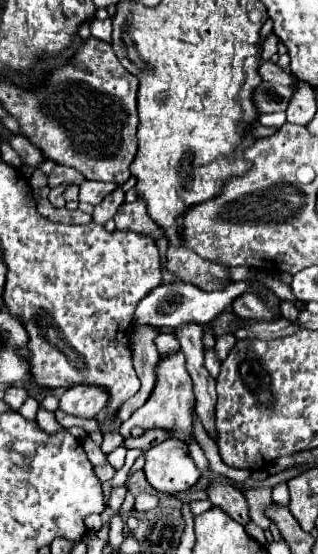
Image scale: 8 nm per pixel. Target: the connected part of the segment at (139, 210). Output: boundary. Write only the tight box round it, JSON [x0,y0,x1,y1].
[114,199,162,237]

